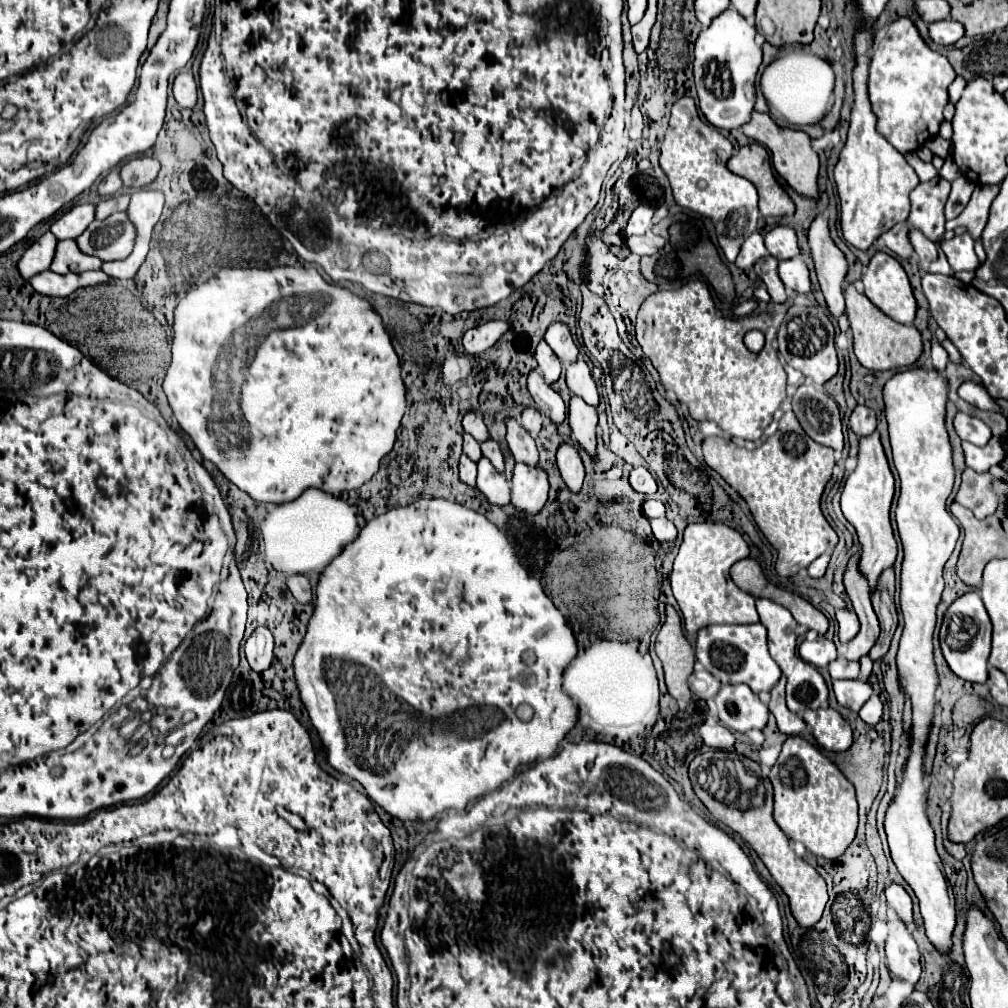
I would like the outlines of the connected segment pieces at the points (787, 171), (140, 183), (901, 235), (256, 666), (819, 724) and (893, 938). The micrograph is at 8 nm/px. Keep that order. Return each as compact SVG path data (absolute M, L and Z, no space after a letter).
M752 111L752 117L748 123L744 123L740 127L740 131L744 131L746 137L754 139L756 143L764 145L766 149L772 151L772 161L774 161L774 169L778 171L778 175L782 179L788 181L790 187L794 187L800 195L804 197L818 197L818 189L816 189L816 181L818 181L818 169L820 169L820 161L816 151L812 151L810 147L810 137L802 131L802 129L788 129L788 127L780 127L768 113L758 113Z
M136 157L132 161L128 161L126 165L122 165L120 169L120 179L124 183L124 187L146 187L150 185L158 175L158 161L152 157Z
M906 221L894 225L888 233L884 233L882 241L892 253L896 253L902 259L908 259L912 255L912 245L908 245L908 223Z
M258 627L244 645L246 659L256 673L262 673L272 665L272 649L274 649L272 633L266 627Z
M834 709L806 711L804 721L812 727L812 735L826 751L846 751L852 745L852 729L844 717Z
M894 915L888 921L886 963L894 975L916 985L920 977L920 953L910 929Z

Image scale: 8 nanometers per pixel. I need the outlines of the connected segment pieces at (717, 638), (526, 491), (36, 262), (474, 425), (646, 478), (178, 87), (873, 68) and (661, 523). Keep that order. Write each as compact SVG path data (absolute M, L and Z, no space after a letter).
M762 623L752 625L708 625L698 631L696 659L722 683L748 685L754 693L770 691L780 679L780 667L770 657L766 647L766 629Z
M516 465L512 481L510 481L510 505L526 515L536 515L544 507L548 499L548 475L536 467L536 469L524 469L524 465Z
M44 233L40 239L36 239L20 257L16 269L20 273L22 279L28 279L36 273L42 273L46 269L50 269L52 263L52 253L56 249L56 239L52 237L52 233Z
M470 411L470 413L466 413L466 415L464 415L462 425L464 425L464 433L472 435L478 443L482 443L482 441L488 441L488 439L490 439L488 429L486 429L486 425L484 425L484 421L482 421L482 415L476 415L476 413L472 413L472 411Z
M634 467L630 471L630 485L638 493L646 493L646 495L656 493L656 479L652 477L652 473L646 467Z
M178 73L172 83L172 89L174 89L174 97L180 107L194 107L196 105L198 87L196 87L192 73Z
M900 17L886 27L886 33L876 41L870 63L870 103L878 117L880 133L900 153L916 151L938 133L942 109L948 103L948 85L956 73L940 51L932 51L918 33L910 17Z
M651 519L650 525L654 531L654 537L658 541L674 541L676 539L676 527L668 519Z

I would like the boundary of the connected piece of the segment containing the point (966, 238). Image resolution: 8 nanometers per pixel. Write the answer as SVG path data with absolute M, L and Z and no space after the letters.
M958 235L942 243L942 251L954 271L976 271L980 261L974 253L974 239L970 235Z

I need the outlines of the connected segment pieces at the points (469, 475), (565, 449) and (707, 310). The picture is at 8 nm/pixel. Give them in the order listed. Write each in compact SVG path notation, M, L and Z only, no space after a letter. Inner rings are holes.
M460 457L460 481L474 487L476 485L476 465L468 461L468 457Z
M562 443L556 457L558 457L560 475L566 483L566 487L572 493L578 493L582 487L582 481L584 481L584 465L582 465L582 459L578 455L578 449L568 445L568 443Z
M690 281L680 289L652 293L650 297L646 297L636 317L636 341L640 343L644 357L652 361L662 385L674 391L680 403L688 405L692 419L714 421L732 437L746 441L760 439L762 431L772 423L774 411L786 399L786 371L778 361L776 349L772 347L776 331L778 329L774 325L774 317L768 313L746 315L738 319L716 317L716 307L704 281ZM752 329L758 329L766 335L766 345L760 353L748 351L742 341L744 335Z

